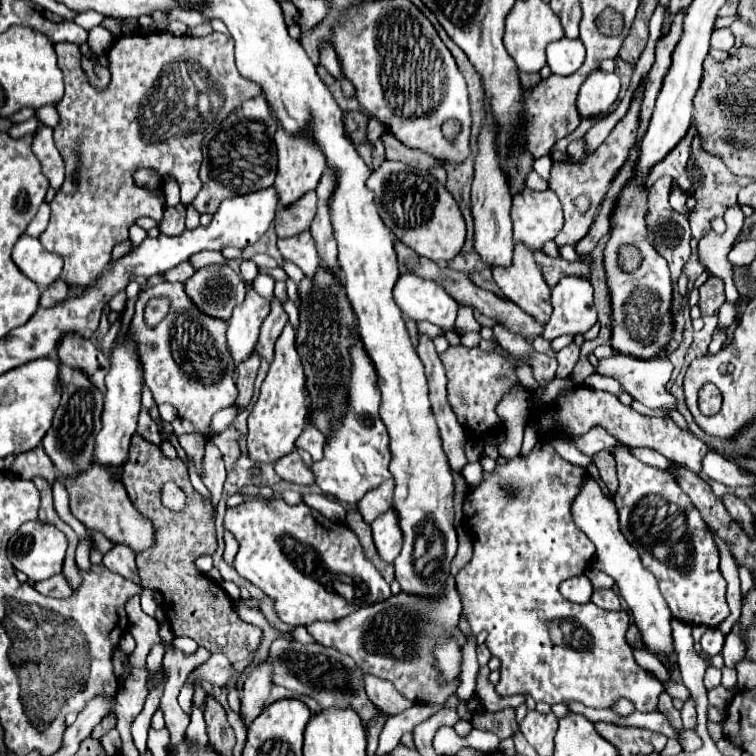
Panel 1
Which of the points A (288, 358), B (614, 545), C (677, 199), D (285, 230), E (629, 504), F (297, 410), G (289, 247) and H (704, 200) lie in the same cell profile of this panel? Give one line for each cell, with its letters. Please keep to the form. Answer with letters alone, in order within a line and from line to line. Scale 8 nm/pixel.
A F
B
C
D
E
G
H

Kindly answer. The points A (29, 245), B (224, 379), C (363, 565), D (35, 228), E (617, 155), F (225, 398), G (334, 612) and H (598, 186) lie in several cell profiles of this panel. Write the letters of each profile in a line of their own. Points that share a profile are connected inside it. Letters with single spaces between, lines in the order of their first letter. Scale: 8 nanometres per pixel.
A
B F
C G
D
E H

